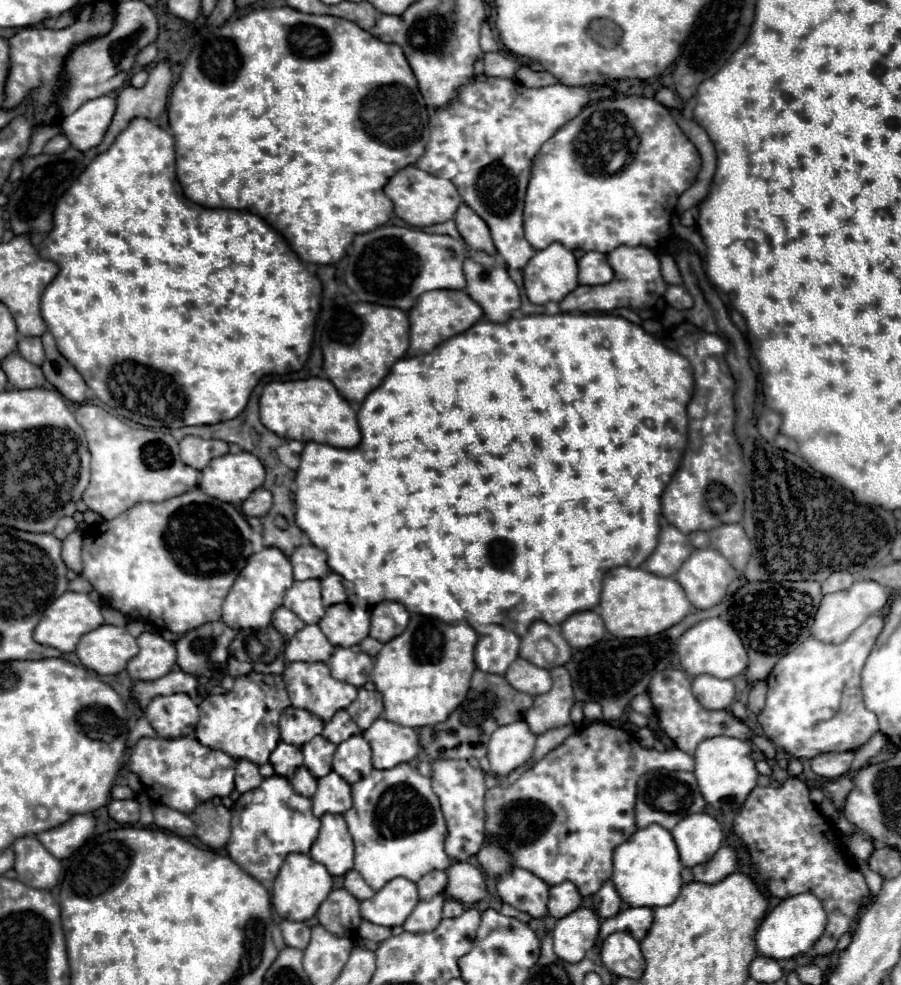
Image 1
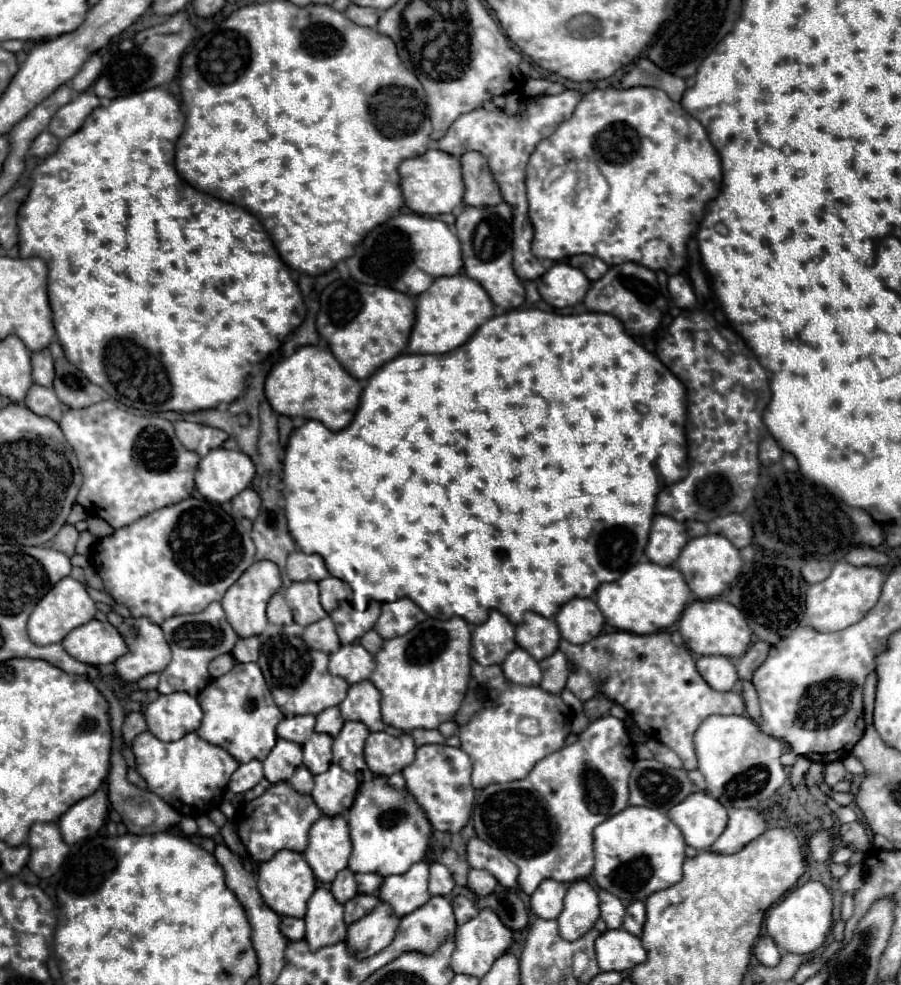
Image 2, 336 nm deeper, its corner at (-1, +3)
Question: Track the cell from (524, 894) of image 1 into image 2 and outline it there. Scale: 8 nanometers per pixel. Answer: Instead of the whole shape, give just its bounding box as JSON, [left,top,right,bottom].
[467,837,519,889]

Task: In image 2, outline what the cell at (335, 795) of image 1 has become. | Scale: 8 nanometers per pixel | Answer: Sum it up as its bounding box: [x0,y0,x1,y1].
[311,763,357,815]

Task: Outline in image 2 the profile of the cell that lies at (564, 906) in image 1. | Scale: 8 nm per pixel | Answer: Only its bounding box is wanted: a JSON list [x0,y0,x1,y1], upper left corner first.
[531,879,567,919]

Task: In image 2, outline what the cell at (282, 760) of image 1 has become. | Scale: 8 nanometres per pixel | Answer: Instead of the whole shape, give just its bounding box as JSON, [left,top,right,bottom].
[263,739,303,783]

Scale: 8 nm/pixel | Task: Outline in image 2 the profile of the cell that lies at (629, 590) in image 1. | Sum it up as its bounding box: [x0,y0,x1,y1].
[595,561,691,635]

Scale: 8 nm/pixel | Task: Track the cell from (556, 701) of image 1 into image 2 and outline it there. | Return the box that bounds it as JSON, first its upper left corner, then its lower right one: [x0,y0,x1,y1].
[539,651,569,695]

